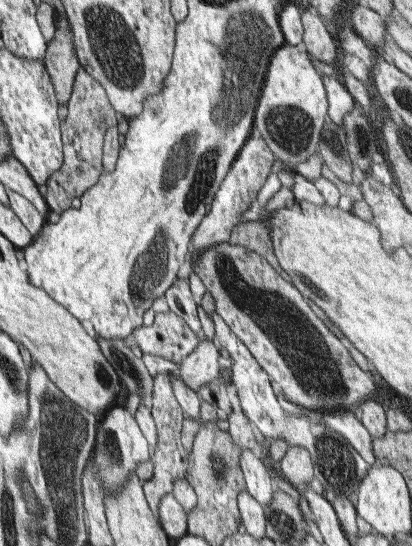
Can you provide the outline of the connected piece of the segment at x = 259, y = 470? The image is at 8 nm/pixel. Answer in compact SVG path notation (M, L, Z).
M241 448L239 455L240 470L243 471L247 491L262 506L269 504L277 487L263 461L255 455L256 451Z

